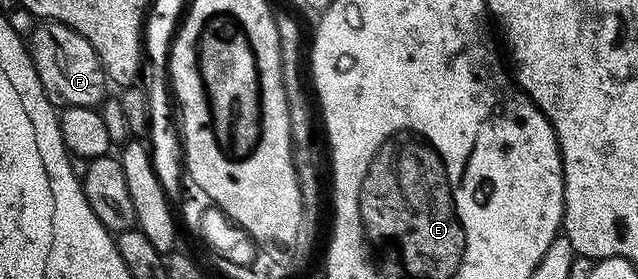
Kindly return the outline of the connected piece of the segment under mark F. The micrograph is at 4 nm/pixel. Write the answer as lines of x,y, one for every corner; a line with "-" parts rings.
57,21
42,22
31,32
29,36
30,60
39,75
39,81
43,85
44,94
54,108
62,109
67,106
83,106
98,108
107,97
105,91
109,88
108,78
105,76
105,69
102,67
98,53
87,39
75,30

